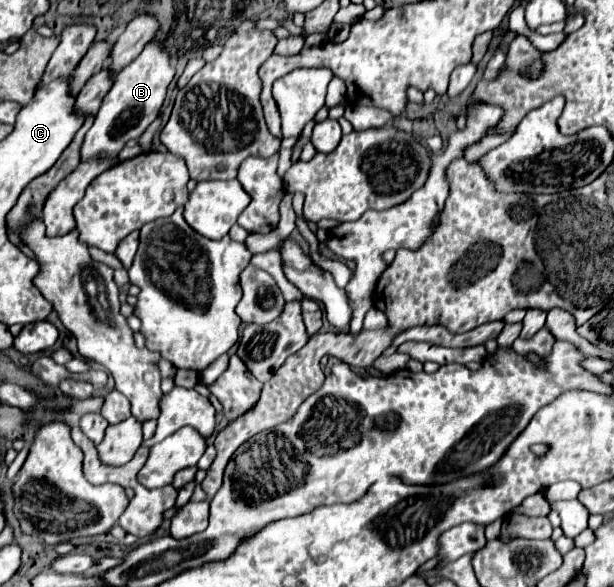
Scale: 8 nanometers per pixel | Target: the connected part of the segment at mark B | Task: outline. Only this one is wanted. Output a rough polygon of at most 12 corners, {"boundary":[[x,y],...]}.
{"boundary":[[159,40],[115,76],[81,160],[113,158],[159,116],[175,64]]}

